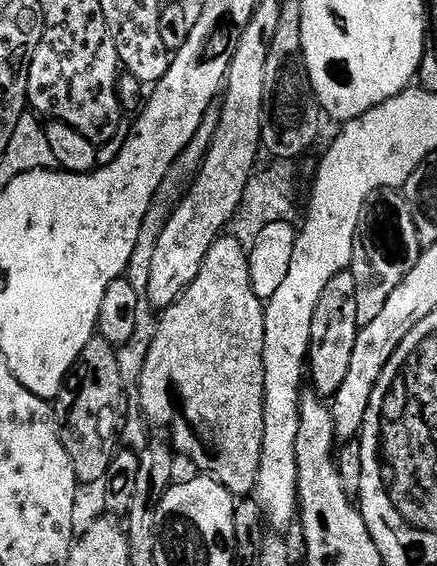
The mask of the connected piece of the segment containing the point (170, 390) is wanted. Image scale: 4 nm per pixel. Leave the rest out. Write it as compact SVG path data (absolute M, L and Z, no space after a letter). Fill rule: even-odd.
M231 233L221 234L210 245L210 253L202 261L202 269L198 269L198 277L194 277L191 285L185 289L180 299L175 299L159 316L156 324L156 335L150 345L149 353L142 367L140 381L141 409L148 423L153 428L168 427L166 432L173 448L181 456L192 459L196 467L201 467L205 476L217 479L234 497L248 497L255 492L258 481L258 469L262 461L262 437L266 429L262 421L264 416L264 394L266 393L266 377L264 376L264 342L266 341L266 321L264 320L264 303L254 293L250 285L250 265L248 264L249 248L246 248L236 240ZM232 431L244 435L241 439L232 439Z

